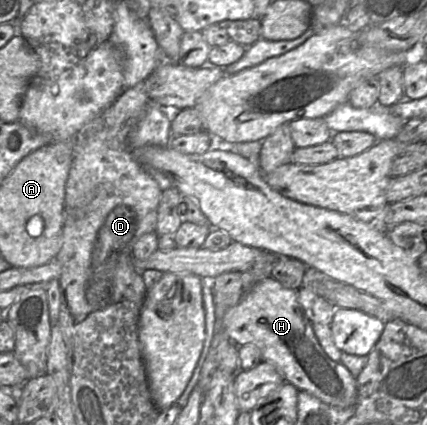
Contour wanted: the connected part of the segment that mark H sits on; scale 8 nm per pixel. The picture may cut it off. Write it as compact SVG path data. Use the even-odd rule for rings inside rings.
M268 277L248 290L238 304L226 311L221 327L228 338L237 346L254 344L260 350L262 360L272 363L286 382L298 391L305 391L322 402L336 407L350 407L357 399L356 378L341 362L332 360L320 345L312 327L298 302L297 290L289 289L276 279Z

